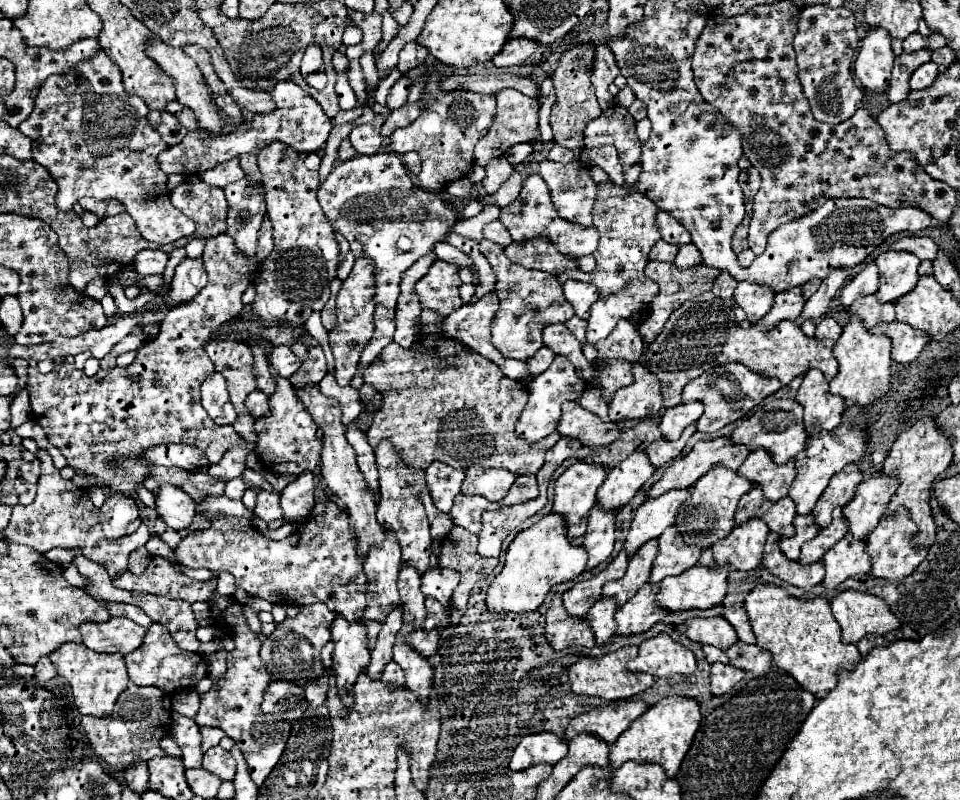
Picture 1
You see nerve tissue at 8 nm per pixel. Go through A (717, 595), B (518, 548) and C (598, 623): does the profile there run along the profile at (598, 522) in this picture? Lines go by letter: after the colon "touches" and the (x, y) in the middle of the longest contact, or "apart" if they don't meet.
A: apart
B: touches (582, 548)
C: apart

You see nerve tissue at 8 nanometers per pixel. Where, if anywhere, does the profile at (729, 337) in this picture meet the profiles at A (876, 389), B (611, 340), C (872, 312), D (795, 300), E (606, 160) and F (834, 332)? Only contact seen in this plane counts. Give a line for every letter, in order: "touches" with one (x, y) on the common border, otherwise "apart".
A: touches (836, 360)
B: touches (641, 354)
C: apart
D: touches (774, 327)
E: apart
F: touches (824, 340)

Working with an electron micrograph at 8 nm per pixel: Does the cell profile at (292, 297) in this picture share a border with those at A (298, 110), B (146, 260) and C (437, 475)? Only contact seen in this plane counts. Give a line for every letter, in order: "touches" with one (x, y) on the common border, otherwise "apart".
A: touches (282, 144)
B: apart
C: apart

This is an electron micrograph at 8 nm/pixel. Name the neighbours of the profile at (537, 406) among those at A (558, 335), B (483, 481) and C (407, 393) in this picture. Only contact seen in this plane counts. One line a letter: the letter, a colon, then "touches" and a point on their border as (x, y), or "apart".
A: touches (574, 366)
B: apart
C: touches (519, 417)

